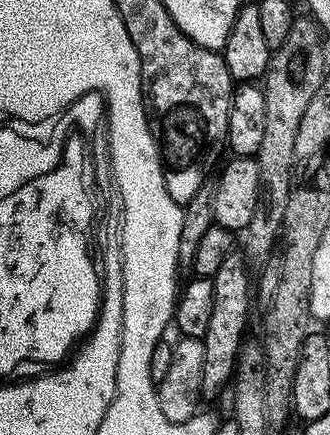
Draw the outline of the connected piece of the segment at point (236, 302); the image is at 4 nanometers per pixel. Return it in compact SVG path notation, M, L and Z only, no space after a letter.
M235 255L224 259L220 271L213 277L212 320L208 323L206 336L201 338L204 347L204 375L202 376L202 397L214 397L222 388L231 384L238 364L238 351L244 344L242 332L246 329L246 315L252 305L252 273L246 270L247 262Z

